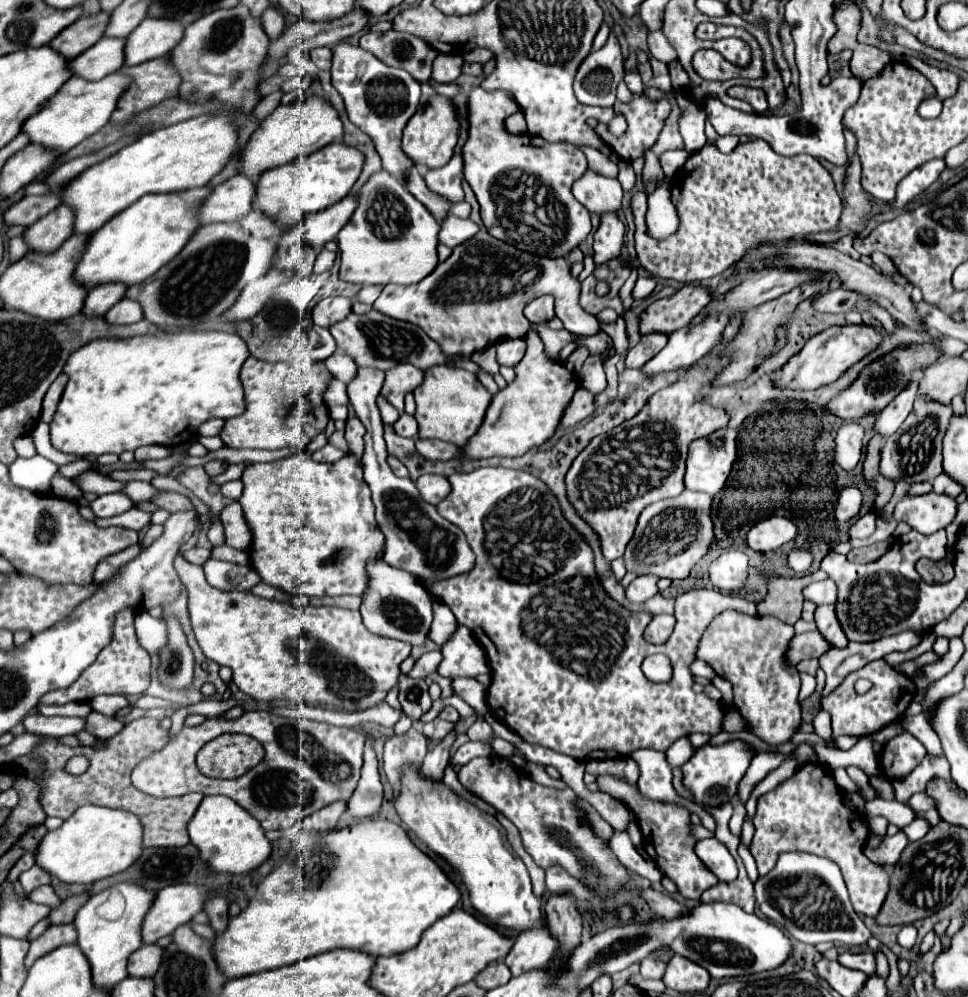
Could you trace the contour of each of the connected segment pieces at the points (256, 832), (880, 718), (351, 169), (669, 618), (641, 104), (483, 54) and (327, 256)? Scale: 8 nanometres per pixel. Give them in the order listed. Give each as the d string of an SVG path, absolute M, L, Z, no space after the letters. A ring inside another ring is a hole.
M222 795L202 799L198 811L188 823L188 835L190 843L198 847L200 859L208 863L210 869L216 873L250 873L256 867L260 867L272 851L272 843L266 839L264 829L258 825L258 821L250 817L250 813L246 813L240 805Z
M876 659L870 665L846 675L836 689L832 689L826 697L822 697L822 709L830 713L834 737L838 735L864 737L864 735L874 735L886 725L898 721L908 709L910 701L914 699L914 693L916 693L916 685L910 677L892 669L888 663L884 663L884 659ZM858 679L872 681L872 687L866 693L858 693L854 689Z
M330 143L312 155L298 157L288 165L274 167L262 173L256 181L254 209L260 209L270 219L278 221L280 227L290 229L308 213L324 211L330 205L342 201L356 183L362 171L362 163L364 157L354 147L348 147L344 143Z
M654 615L644 631L644 639L648 643L654 643L654 645L666 641L672 635L674 623L676 623L674 615Z
M642 91L642 93L632 93L632 99L630 99L628 103L622 103L622 101L616 100L613 108L616 113L622 113L622 115L626 117L626 121L628 121L626 133L620 135L620 137L616 137L616 135L608 133L608 128L605 124L600 123L596 126L594 131L596 131L598 137L604 139L604 143L606 143L610 149L614 149L614 153L616 153L620 159L624 159L624 161L632 161L632 159L636 159L636 157L642 157L648 149L652 149L652 145L656 143L658 133L662 131L664 121L666 121L666 117L668 117L668 113L670 113L670 103L668 103L666 99L656 99L656 101L652 101L644 91Z
M472 49L472 51L464 53L464 61L468 61L468 63L472 63L472 61L486 63L490 57L492 57L492 53L488 49Z
M322 249L316 257L316 263L314 263L314 275L320 275L320 273L326 273L332 269L334 265L334 259L336 259L336 253L328 251L328 249Z

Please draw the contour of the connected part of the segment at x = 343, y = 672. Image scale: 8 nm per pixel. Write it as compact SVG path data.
M182 555L176 557L174 561L176 571L180 573L182 583L188 589L188 609L190 609L190 619L192 619L192 629L196 635L196 641L200 645L200 649L204 651L204 655L212 661L216 661L218 665L228 665L232 669L232 681L238 681L238 689L246 695L250 695L256 701L294 701L294 703L304 703L310 707L322 707L322 709L334 709L334 711L366 711L370 707L376 707L378 703L382 703L388 695L388 689L396 685L398 675L400 675L400 663L410 655L410 645L406 641L398 641L398 639L390 639L390 637L380 637L376 633L370 633L364 625L362 625L362 617L358 611L350 611L350 609L340 609L340 607L296 607L292 603L278 603L278 601L270 601L264 597L258 597L254 593L238 593L238 591L230 591L230 593L222 593L220 589L214 589L208 585L208 581L204 579L202 567L200 565L192 565L186 563L186 559Z

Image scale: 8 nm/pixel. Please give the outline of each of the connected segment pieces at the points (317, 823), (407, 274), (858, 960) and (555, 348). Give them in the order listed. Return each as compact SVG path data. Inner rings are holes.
M332 803L328 807L324 807L322 811L316 811L316 813L302 819L304 829L306 831L318 831L318 833L332 831L336 827L338 817L344 813L344 809L346 809L346 803Z
M384 169L372 173L370 179L358 191L356 209L352 217L338 233L338 247L340 247L340 261L342 261L340 279L348 283L362 283L362 285L372 285L372 283L410 285L422 281L438 265L438 255L436 255L438 229L440 225L432 217L432 213L418 199L414 199L394 175L390 175Z
M872 951L851 955L843 953L838 956L838 963L844 965L844 967L850 967L850 969L864 971L864 973L868 973L868 975L874 975L874 973L876 973L876 963L874 963L874 952Z
M530 325L530 329L536 329L538 331L538 335L540 335L540 339L542 339L542 343L544 343L544 347L546 347L546 353L550 353L552 355L552 359L554 361L566 361L578 347L586 346L590 353L598 353L599 350L599 340L605 340L603 343L603 347L612 347L610 345L610 337L604 333L604 331L600 331L600 333L596 333L596 335L574 335L574 333L570 333L568 329L560 329L560 331L554 331L554 329L550 329L550 327L546 327L546 325Z

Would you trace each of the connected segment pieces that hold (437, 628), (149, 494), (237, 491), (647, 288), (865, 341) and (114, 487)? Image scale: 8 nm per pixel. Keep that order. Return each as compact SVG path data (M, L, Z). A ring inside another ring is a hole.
M434 601L434 621L428 635L430 641L434 641L438 647L444 647L448 639L456 633L456 629L458 629L458 621L452 615L452 611L440 601Z
M128 481L124 485L124 493L134 503L140 503L140 501L150 501L156 495L156 489L150 483L144 483L144 481Z
M228 481L228 483L224 483L222 487L220 487L220 491L222 491L222 495L224 497L228 497L228 499L238 499L240 495L242 495L242 481Z
M639 277L632 291L633 298L635 300L647 298L654 291L656 284L653 277Z
M844 325L844 327L828 327L826 331L814 335L796 355L792 355L782 369L772 377L774 387L784 391L810 391L818 389L830 381L836 381L838 375L842 375L850 365L860 361L868 351L872 351L882 341L882 335L870 327L858 327L858 325Z
M88 469L84 473L80 473L78 477L72 479L74 485L80 489L80 491L92 491L96 495L104 495L104 493L114 493L114 491L120 491L124 483L120 481L114 481L106 475L100 475L96 473L94 469Z

